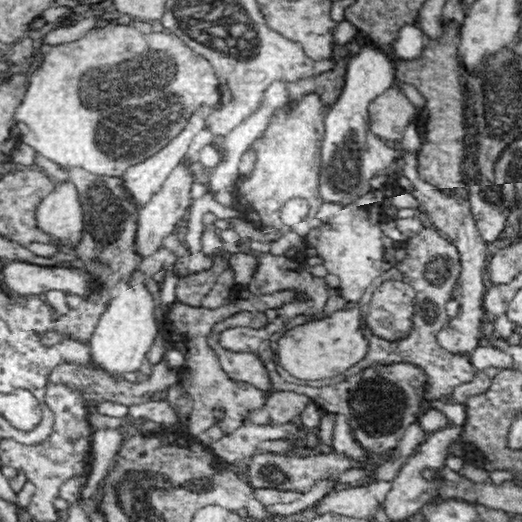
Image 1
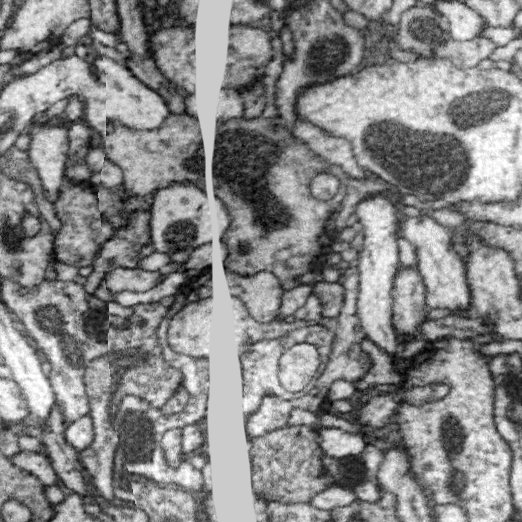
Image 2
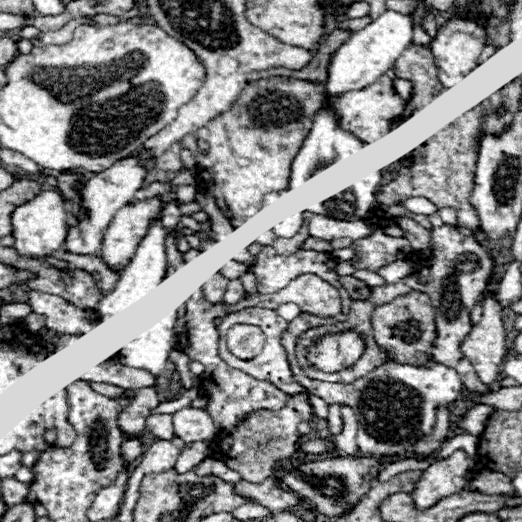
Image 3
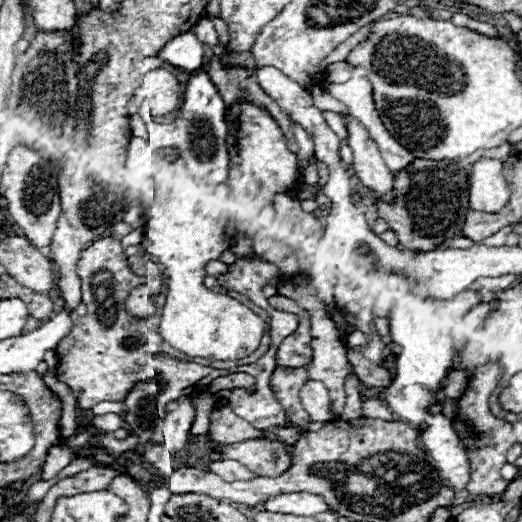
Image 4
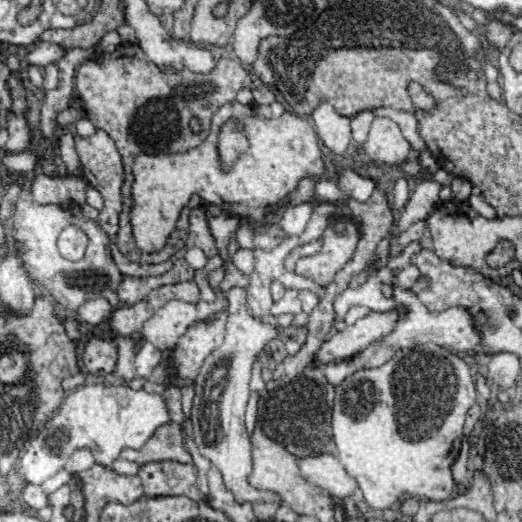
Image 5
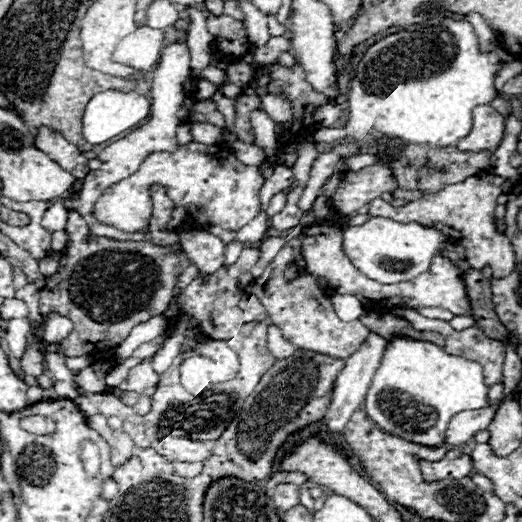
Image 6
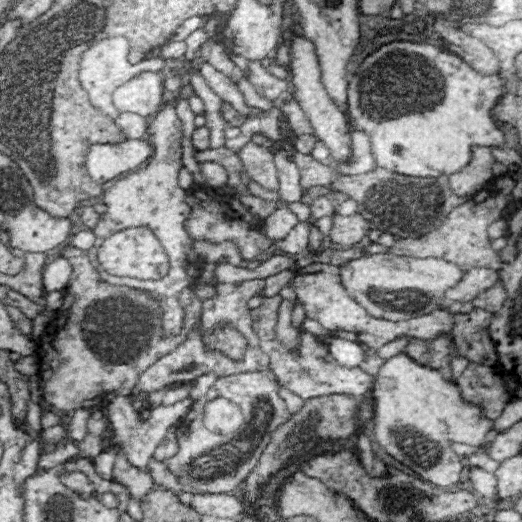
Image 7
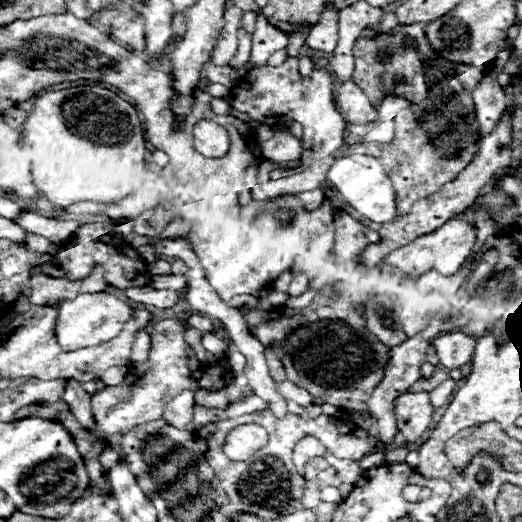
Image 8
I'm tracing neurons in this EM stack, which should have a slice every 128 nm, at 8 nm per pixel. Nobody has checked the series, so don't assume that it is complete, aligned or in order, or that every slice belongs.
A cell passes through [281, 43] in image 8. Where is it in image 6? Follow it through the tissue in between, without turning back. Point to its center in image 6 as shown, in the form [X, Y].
[257, 28]

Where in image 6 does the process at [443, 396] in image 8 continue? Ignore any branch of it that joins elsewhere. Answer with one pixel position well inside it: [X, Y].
[17, 333]

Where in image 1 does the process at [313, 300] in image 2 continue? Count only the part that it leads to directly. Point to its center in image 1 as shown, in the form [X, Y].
[224, 283]

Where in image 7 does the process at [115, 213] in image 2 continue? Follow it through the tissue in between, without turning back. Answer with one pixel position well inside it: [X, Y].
[35, 112]

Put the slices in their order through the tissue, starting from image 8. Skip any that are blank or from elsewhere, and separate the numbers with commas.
8, 6, 7, 5, 4, 1, 3, 2

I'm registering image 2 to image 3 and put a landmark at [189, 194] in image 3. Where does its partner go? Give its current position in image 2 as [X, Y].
[340, 230]

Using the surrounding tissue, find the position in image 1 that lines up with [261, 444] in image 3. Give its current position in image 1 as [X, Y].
[244, 442]

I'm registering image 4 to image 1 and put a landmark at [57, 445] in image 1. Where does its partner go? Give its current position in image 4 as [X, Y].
[474, 430]

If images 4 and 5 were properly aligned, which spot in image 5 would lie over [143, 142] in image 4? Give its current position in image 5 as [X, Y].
[349, 126]

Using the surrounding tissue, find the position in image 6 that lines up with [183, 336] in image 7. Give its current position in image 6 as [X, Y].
[170, 298]

